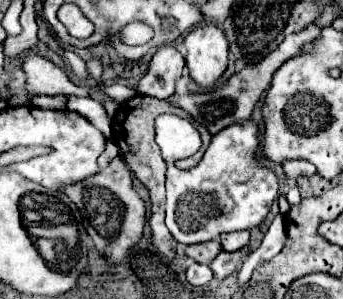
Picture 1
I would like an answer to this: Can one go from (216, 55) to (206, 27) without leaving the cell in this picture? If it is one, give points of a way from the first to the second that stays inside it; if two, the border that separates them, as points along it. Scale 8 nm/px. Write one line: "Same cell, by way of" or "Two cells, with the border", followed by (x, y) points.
Same cell, by way of (205, 45)

